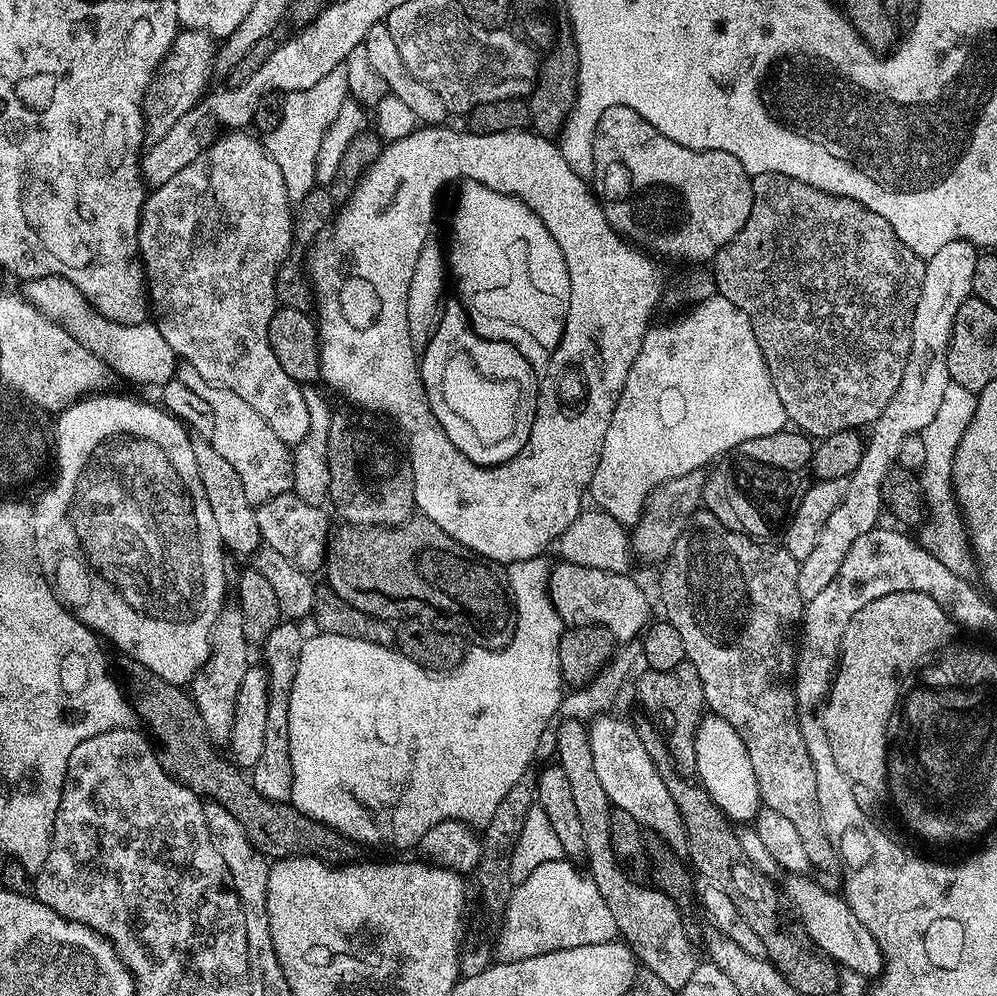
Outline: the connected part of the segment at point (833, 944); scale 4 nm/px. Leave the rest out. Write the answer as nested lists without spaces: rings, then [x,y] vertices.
[[[804,874],[789,875],[787,877],[789,880],[782,884],[782,888],[788,903],[796,909],[796,915],[806,926],[817,948],[825,956],[836,961],[841,969],[857,972],[865,978],[879,977],[884,971],[884,955],[874,934],[870,934],[870,930],[866,930],[866,926],[862,926],[862,922],[854,918],[854,910],[850,910],[843,895],[836,893],[835,896],[830,889],[823,888],[822,885],[807,880],[808,878]]]

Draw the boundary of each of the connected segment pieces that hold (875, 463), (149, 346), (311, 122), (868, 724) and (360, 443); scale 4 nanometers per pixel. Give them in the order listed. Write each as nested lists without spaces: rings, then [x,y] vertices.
[[[955,240],[946,242],[938,254],[927,257],[922,278],[922,294],[918,298],[918,306],[914,310],[914,322],[910,334],[910,354],[906,358],[906,370],[902,370],[902,382],[898,382],[898,390],[894,390],[894,398],[886,402],[880,417],[875,424],[871,425],[867,433],[862,462],[858,462],[852,475],[848,477],[850,490],[846,494],[844,502],[826,518],[826,526],[822,526],[822,534],[814,546],[814,551],[804,560],[800,561],[800,574],[798,576],[798,590],[802,598],[807,602],[815,598],[825,586],[834,582],[834,574],[838,574],[846,554],[850,554],[850,546],[862,538],[872,528],[881,523],[880,512],[884,508],[884,483],[892,475],[898,464],[898,450],[902,450],[902,442],[906,437],[913,434],[923,433],[926,426],[930,426],[932,419],[938,415],[938,409],[942,403],[942,397],[946,394],[948,379],[948,343],[954,326],[954,318],[958,314],[958,306],[966,302],[972,296],[972,279],[974,278],[974,262],[978,255],[976,245],[968,240]]]
[[[43,276],[37,280],[27,281],[23,287],[23,295],[29,303],[46,318],[60,324],[78,342],[90,346],[96,340],[98,345],[105,346],[108,352],[106,358],[111,369],[121,372],[126,379],[133,380],[136,384],[157,384],[157,386],[163,386],[173,379],[175,372],[172,371],[175,370],[176,364],[178,365],[178,357],[174,350],[170,350],[166,338],[162,338],[155,323],[115,324],[105,316],[90,312],[84,295],[64,276]]]
[[[341,66],[326,74],[313,87],[307,90],[289,92],[283,97],[278,126],[273,131],[265,133],[262,143],[268,156],[282,173],[289,201],[304,200],[309,190],[317,185],[318,149],[330,123],[337,118],[342,103],[350,98],[348,92],[349,82],[347,81],[346,70]]]
[[[895,592],[874,598],[850,618],[840,639],[836,674],[832,677],[823,713],[834,762],[838,762],[842,774],[846,774],[853,785],[861,789],[885,787],[890,725],[902,696],[900,679],[904,672],[931,657],[952,631],[954,625],[946,610],[942,610],[930,594],[921,592]]]
[[[355,406],[343,407],[333,411],[330,422],[327,499],[332,500],[341,521],[358,524],[361,528],[408,520],[417,511],[414,474],[412,462],[397,433],[383,415]]]

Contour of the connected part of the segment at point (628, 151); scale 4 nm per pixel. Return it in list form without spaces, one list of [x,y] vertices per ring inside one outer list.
[[[610,106],[604,111],[592,138],[592,153],[596,163],[594,175],[600,183],[598,196],[606,218],[621,236],[657,257],[711,261],[746,226],[746,218],[750,218],[752,177],[734,154],[722,150],[699,152],[678,146],[678,142],[654,130],[630,106]]]

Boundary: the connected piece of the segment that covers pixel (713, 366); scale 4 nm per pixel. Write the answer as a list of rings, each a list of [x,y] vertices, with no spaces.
[[[715,294],[707,300],[701,300],[695,305],[693,312],[685,314],[681,320],[673,324],[653,326],[648,329],[646,338],[642,342],[642,350],[638,350],[638,358],[630,366],[630,374],[626,374],[626,386],[622,386],[622,394],[616,403],[614,414],[610,418],[610,426],[606,430],[606,442],[604,443],[605,453],[612,456],[612,480],[616,483],[616,508],[614,515],[621,524],[625,526],[635,525],[640,519],[646,505],[646,492],[640,489],[639,480],[644,479],[649,484],[649,489],[655,490],[662,484],[669,484],[671,480],[677,480],[682,474],[690,474],[699,468],[707,469],[711,460],[719,456],[727,457],[733,448],[742,442],[750,442],[750,438],[762,438],[766,434],[785,431],[789,423],[786,410],[782,406],[782,398],[778,398],[778,390],[774,390],[774,382],[768,373],[768,367],[764,361],[762,350],[758,346],[758,338],[754,338],[754,326],[750,326],[750,318],[734,302],[726,297]]]

